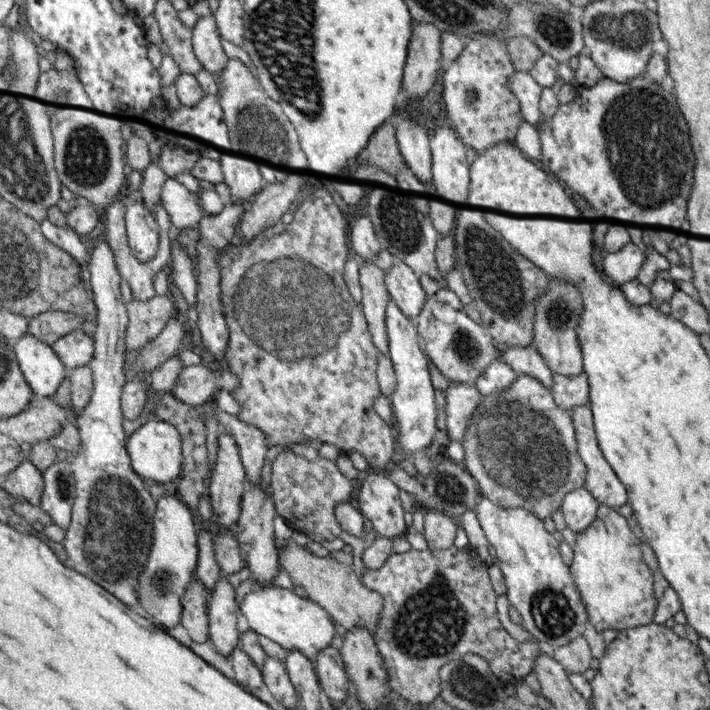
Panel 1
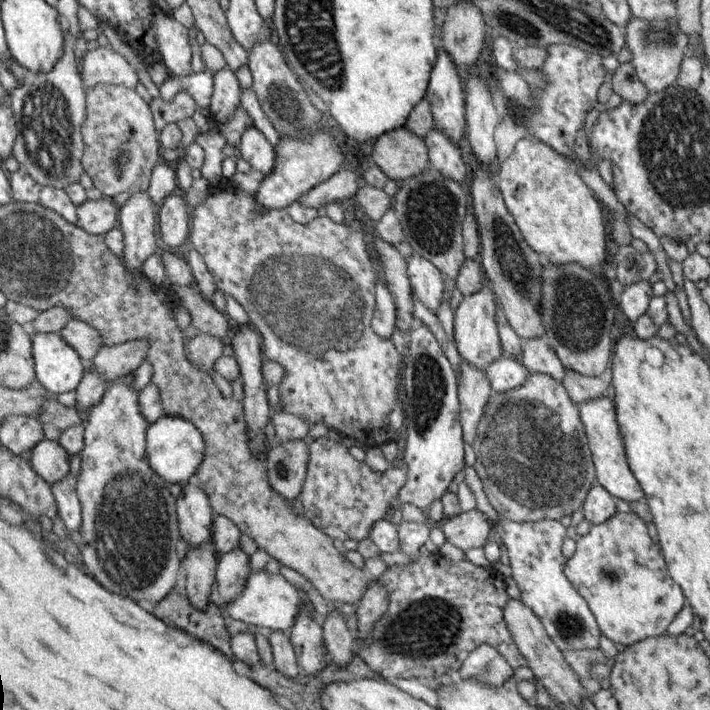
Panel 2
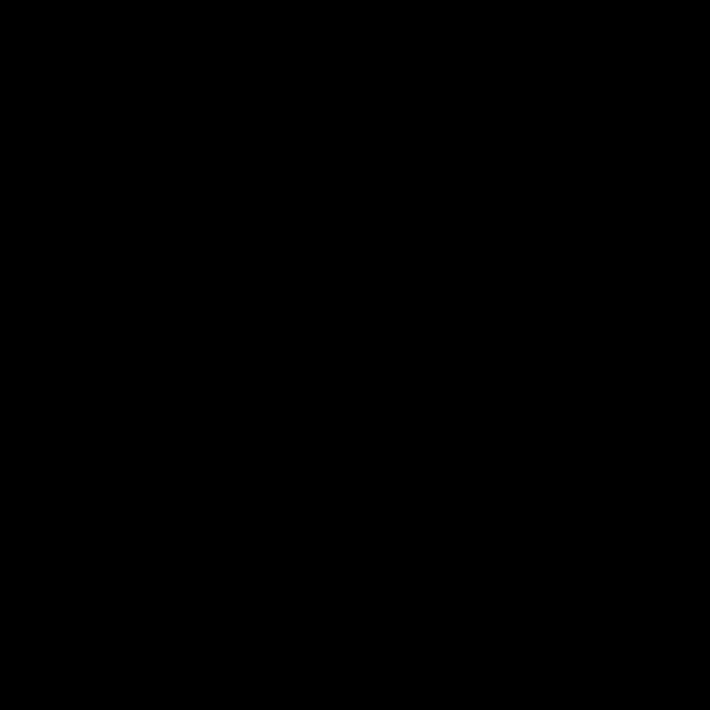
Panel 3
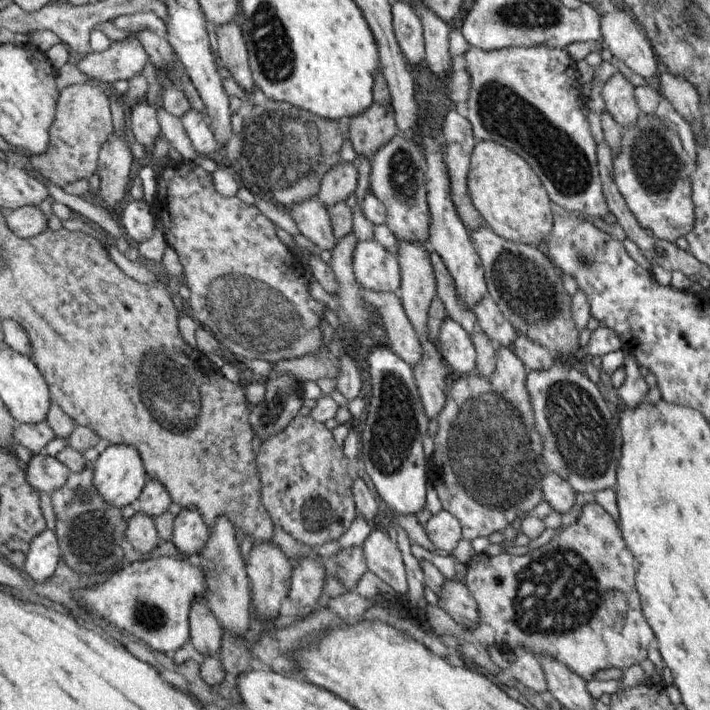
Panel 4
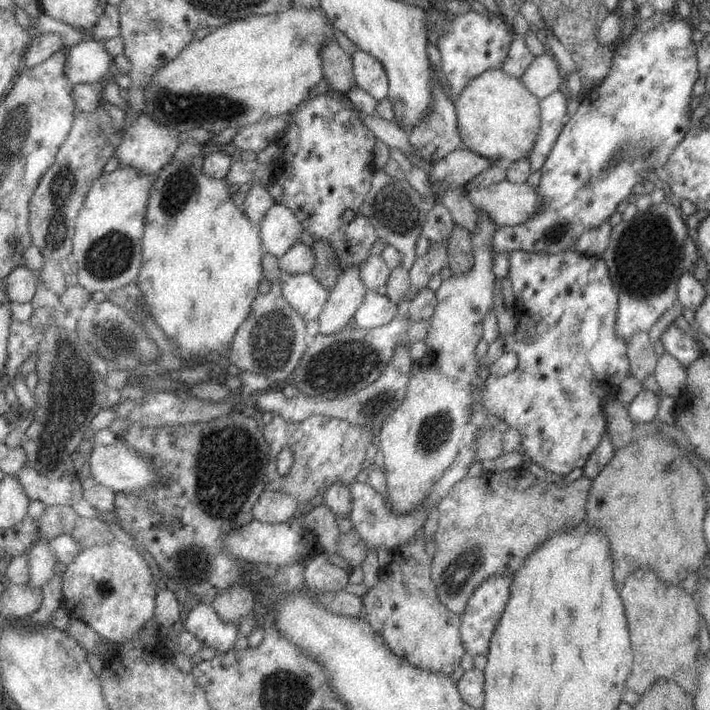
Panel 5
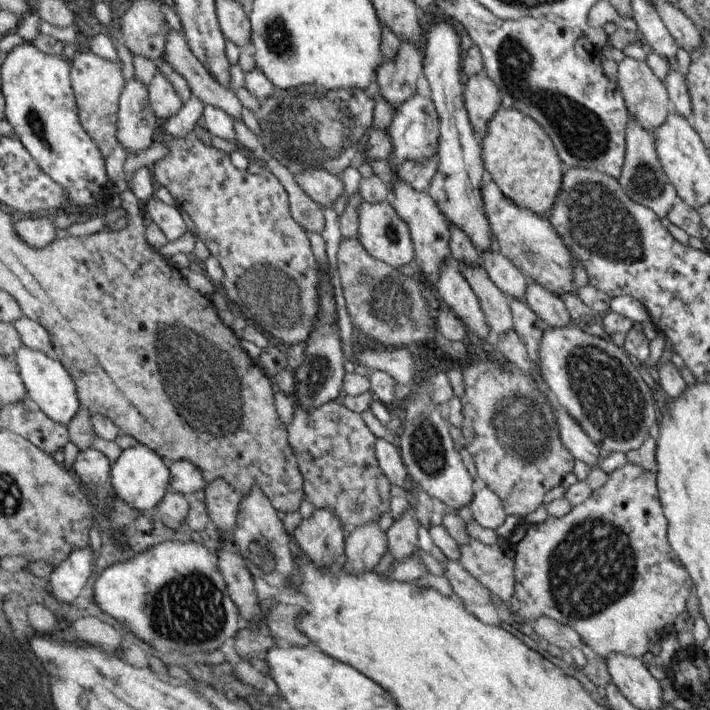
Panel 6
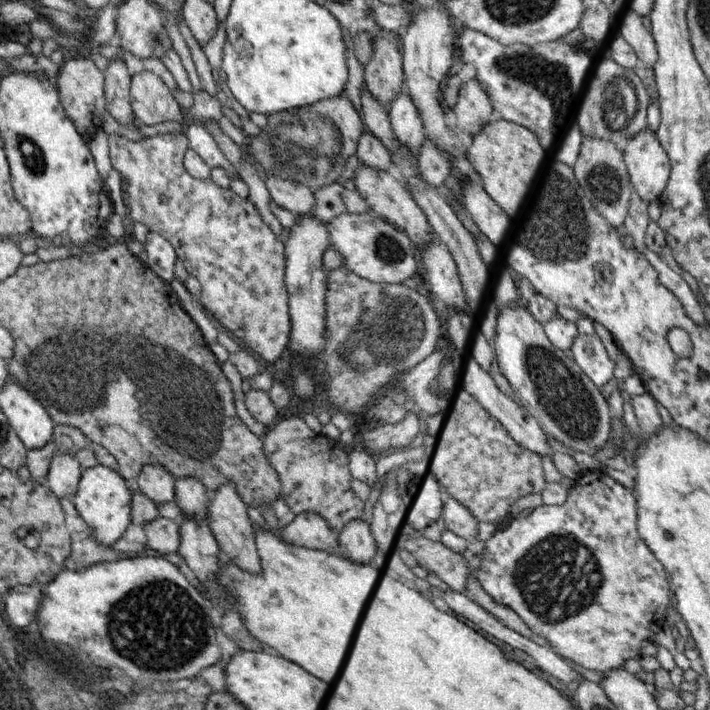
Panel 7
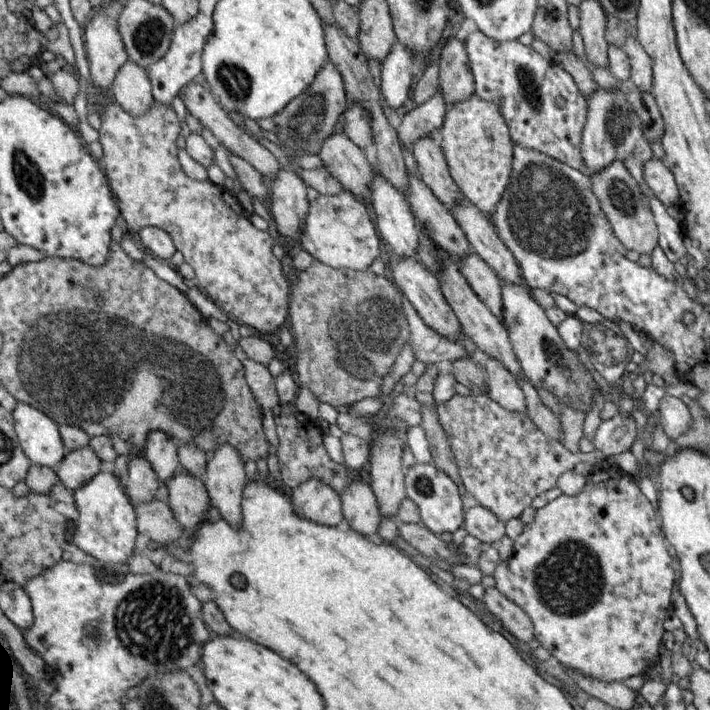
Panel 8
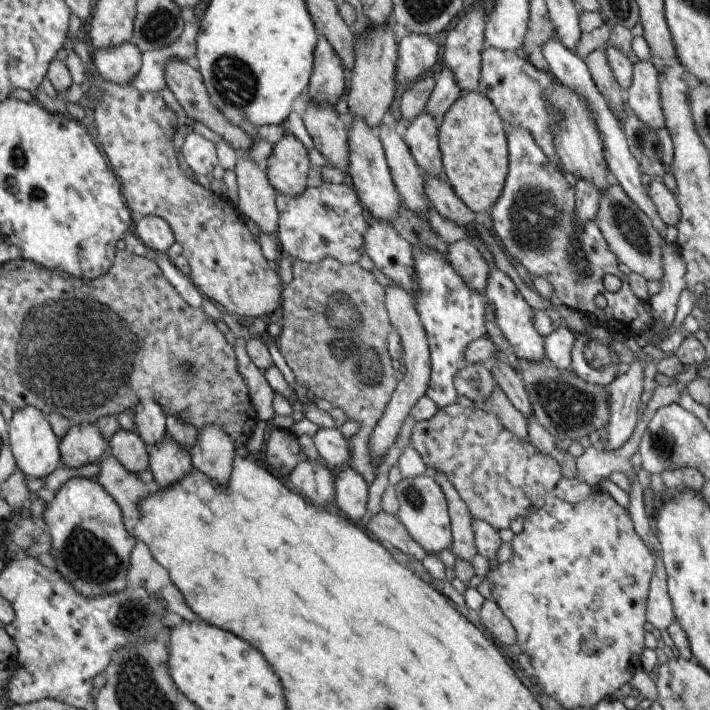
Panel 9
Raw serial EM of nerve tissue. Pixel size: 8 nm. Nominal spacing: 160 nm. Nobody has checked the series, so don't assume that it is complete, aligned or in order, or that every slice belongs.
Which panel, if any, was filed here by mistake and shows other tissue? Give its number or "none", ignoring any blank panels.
5

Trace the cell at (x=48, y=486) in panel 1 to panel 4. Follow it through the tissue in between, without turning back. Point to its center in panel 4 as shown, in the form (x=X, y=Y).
(x=43, y=555)

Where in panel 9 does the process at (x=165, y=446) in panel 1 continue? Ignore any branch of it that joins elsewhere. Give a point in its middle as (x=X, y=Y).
(x=89, y=545)

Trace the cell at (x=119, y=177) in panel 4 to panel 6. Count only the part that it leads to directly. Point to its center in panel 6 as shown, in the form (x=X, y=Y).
(x=135, y=127)

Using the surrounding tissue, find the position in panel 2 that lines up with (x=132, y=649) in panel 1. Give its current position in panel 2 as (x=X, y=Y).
(x=147, y=648)

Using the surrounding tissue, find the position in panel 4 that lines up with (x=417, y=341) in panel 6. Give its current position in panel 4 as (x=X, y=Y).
(x=391, y=356)

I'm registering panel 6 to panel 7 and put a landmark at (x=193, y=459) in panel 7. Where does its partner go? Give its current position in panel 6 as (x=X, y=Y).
(x=218, y=434)

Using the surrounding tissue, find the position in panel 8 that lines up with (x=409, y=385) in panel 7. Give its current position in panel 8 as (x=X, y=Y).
(x=399, y=373)

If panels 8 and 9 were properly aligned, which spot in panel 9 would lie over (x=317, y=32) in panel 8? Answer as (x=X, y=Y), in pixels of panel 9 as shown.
(x=324, y=33)

